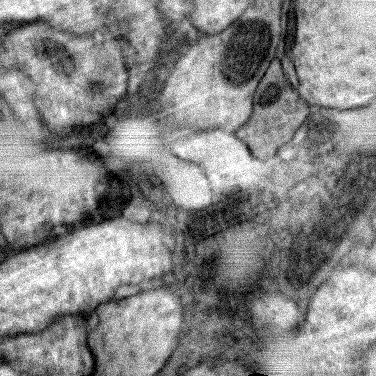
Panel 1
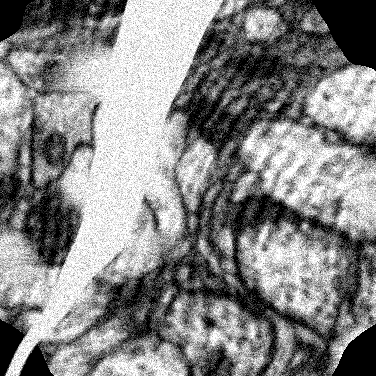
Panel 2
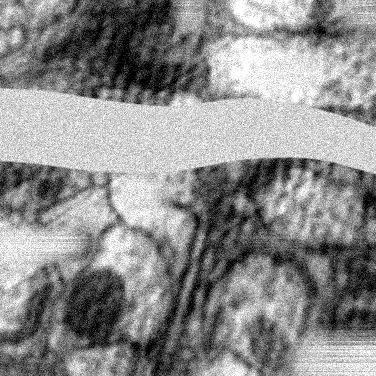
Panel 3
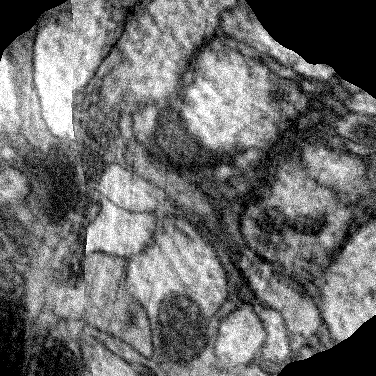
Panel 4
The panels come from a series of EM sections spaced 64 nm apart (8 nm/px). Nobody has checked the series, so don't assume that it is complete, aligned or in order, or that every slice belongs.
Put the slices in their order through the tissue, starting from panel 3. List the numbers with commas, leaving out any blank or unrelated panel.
3, 2, 1, 4

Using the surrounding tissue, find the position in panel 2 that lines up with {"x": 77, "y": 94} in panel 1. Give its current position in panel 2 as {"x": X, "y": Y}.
{"x": 228, "y": 334}

